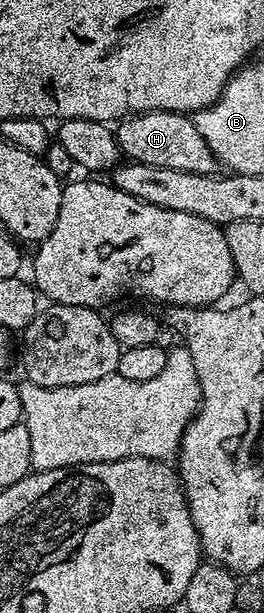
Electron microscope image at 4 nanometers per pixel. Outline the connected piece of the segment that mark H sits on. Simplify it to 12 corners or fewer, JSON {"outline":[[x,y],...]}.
{"outline":[[135,113],[117,122],[121,154],[205,177],[219,158],[193,116]]}

